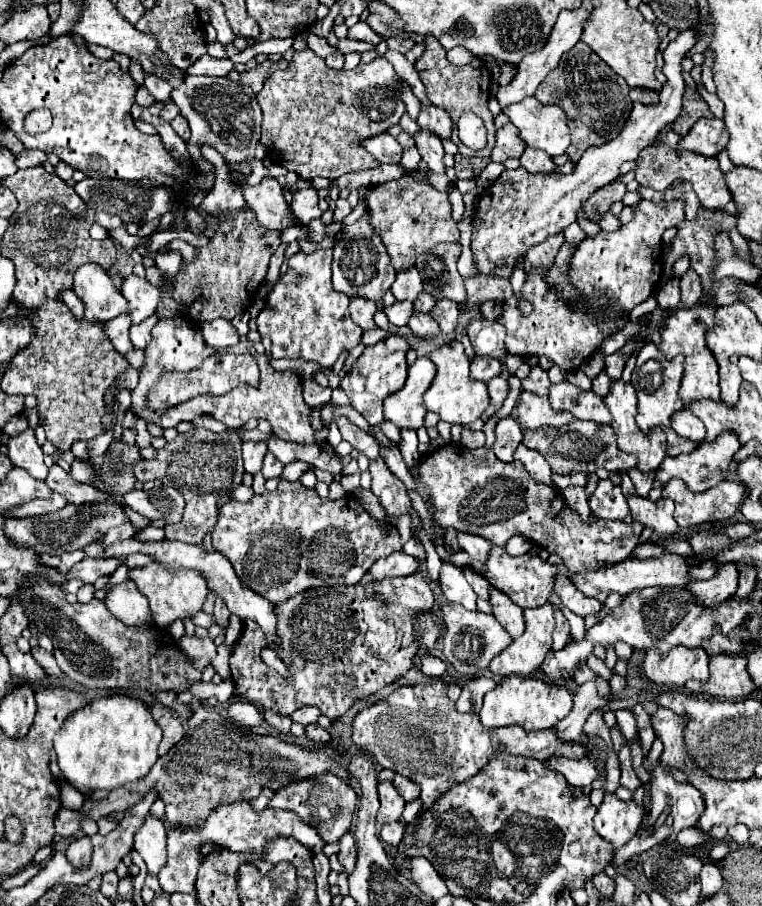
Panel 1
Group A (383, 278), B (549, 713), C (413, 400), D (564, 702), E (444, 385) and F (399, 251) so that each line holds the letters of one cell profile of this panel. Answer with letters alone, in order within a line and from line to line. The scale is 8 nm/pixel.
A
B D
C
E
F

